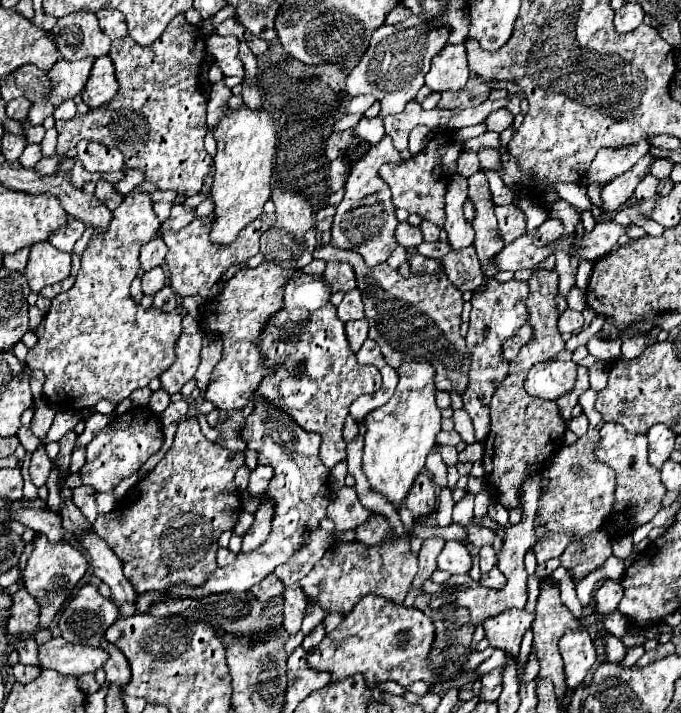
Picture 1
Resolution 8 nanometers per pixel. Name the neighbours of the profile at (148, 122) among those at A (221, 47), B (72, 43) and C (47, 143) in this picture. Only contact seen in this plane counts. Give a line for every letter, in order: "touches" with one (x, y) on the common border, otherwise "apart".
A: touches (204, 46)
B: touches (105, 32)
C: touches (55, 145)

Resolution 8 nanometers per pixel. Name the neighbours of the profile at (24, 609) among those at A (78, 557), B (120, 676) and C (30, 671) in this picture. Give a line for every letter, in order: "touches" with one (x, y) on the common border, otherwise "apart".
A: touches (34, 601)
B: apart
C: apart

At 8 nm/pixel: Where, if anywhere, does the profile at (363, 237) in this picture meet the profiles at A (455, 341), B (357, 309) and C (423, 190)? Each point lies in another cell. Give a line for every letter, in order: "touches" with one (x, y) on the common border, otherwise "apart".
A: touches (355, 252)
B: apart
C: touches (386, 183)

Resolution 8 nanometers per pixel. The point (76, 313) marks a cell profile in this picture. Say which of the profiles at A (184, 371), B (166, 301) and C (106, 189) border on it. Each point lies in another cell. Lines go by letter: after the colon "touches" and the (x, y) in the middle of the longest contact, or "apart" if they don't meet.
A: touches (174, 350)
B: touches (163, 310)
C: touches (119, 205)

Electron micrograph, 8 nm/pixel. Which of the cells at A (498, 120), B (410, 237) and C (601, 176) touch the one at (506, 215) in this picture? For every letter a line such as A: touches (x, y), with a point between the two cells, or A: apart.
A: apart
B: apart
C: apart

